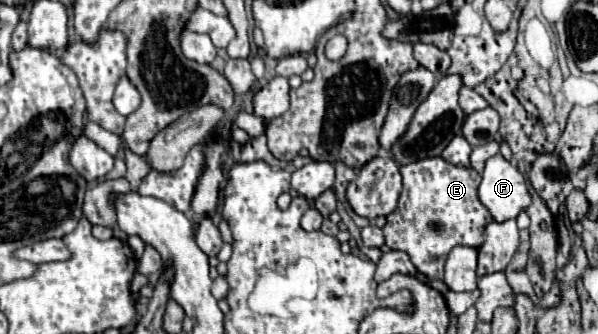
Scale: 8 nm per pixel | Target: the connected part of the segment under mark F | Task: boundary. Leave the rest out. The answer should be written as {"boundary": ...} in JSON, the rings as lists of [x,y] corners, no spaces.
{"boundary":[[[500,153],[486,161],[478,197],[496,221],[514,219],[530,205],[530,193],[524,175]]]}

